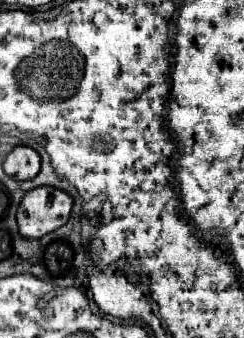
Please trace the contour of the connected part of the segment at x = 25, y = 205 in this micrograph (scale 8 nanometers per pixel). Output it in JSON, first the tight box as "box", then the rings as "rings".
{"box":[16,186,72,240],"rings":[[[42,186],[26,192],[20,202],[16,220],[22,238],[38,240],[68,222],[72,198],[56,188]]]}

